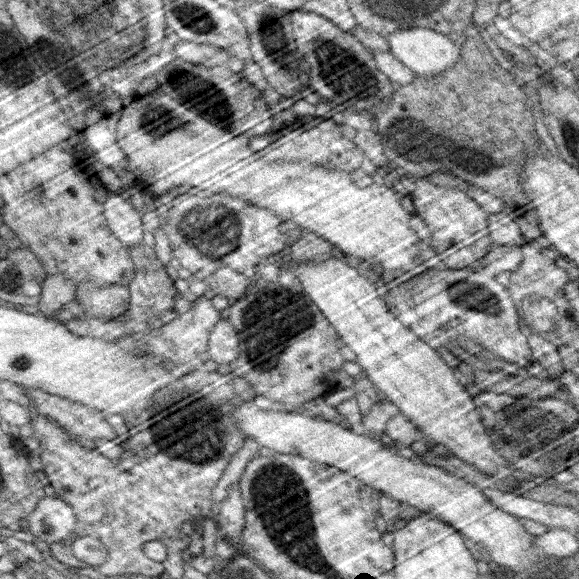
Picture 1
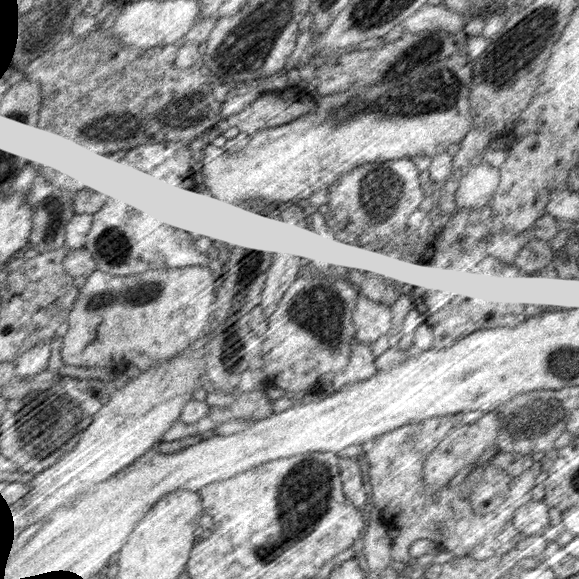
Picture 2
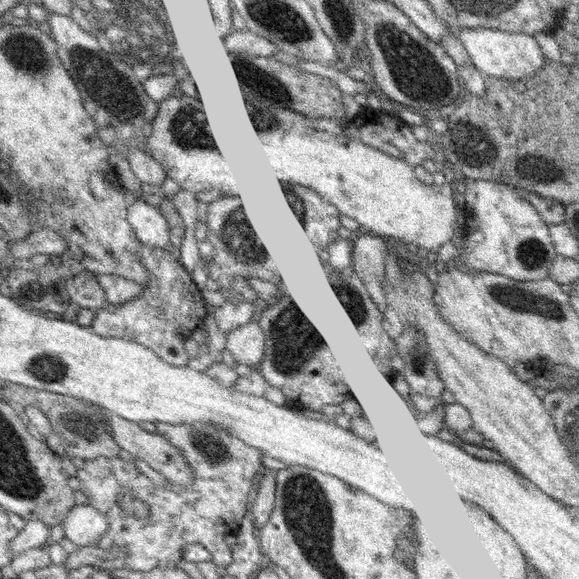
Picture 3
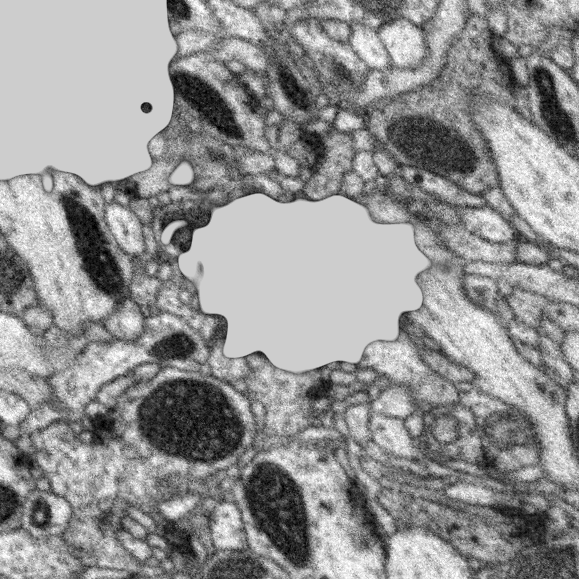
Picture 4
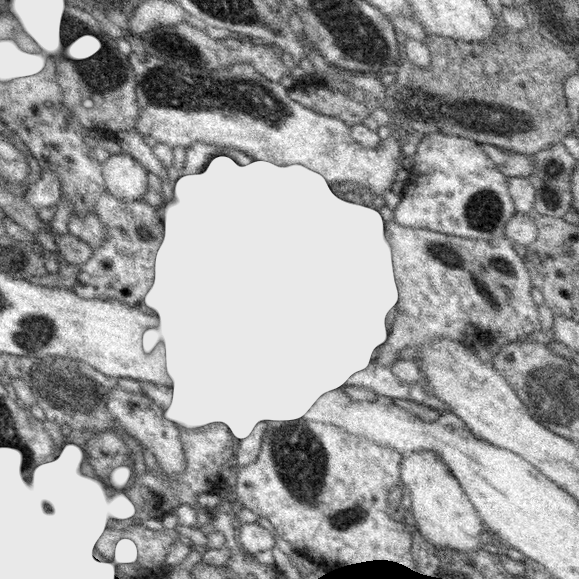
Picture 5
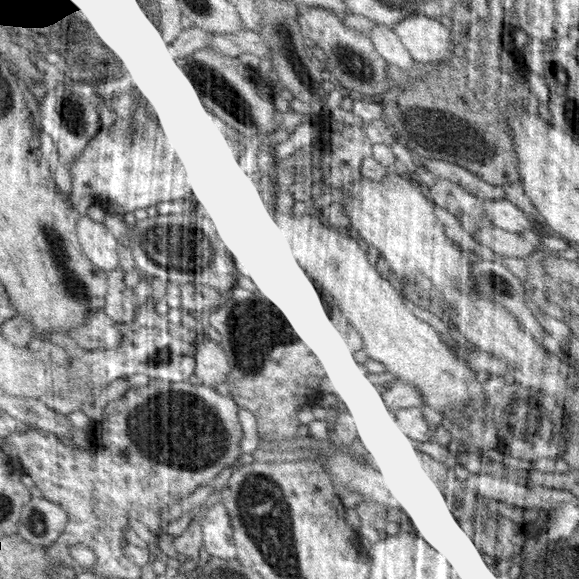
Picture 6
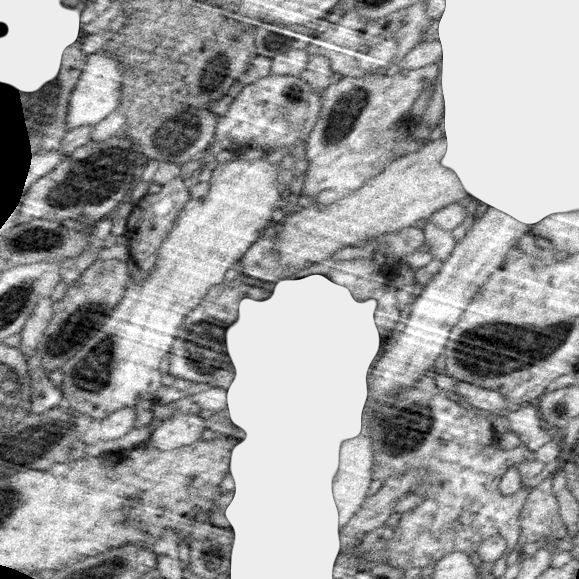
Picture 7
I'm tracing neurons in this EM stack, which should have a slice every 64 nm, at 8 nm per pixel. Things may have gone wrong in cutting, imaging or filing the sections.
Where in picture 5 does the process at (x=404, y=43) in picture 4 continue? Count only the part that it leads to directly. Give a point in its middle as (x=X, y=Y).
(x=464, y=17)

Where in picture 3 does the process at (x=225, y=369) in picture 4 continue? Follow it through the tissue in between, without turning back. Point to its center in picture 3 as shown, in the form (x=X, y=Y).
(x=245, y=345)

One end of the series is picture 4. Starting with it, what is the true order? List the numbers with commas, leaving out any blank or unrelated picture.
4, 6, 1, 7, 3, 2, 5

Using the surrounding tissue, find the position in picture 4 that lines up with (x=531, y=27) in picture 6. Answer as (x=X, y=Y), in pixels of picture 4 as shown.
(x=517, y=36)

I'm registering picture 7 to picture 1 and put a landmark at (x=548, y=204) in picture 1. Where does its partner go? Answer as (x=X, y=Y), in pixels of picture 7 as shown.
(x=272, y=18)

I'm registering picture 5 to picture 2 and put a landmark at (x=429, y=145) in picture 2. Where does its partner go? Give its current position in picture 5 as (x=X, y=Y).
(x=171, y=136)

